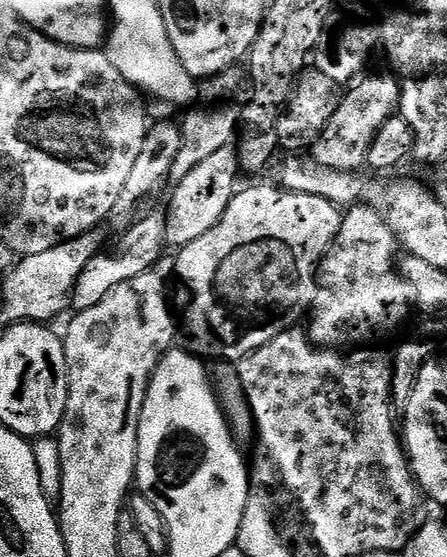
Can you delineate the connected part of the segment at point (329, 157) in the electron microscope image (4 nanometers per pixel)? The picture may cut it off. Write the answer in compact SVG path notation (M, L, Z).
M365 76L341 96L338 111L330 115L330 123L326 123L322 135L312 144L310 157L315 164L343 173L355 173L367 166L370 143L374 143L382 123L400 108L400 82L395 76L387 76Z

